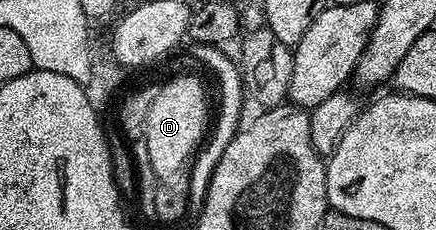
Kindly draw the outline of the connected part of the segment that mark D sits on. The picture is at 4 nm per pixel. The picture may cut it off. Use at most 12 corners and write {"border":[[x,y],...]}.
{"border":[[199,78],[157,89],[145,124],[157,178],[190,164],[206,136]]}

